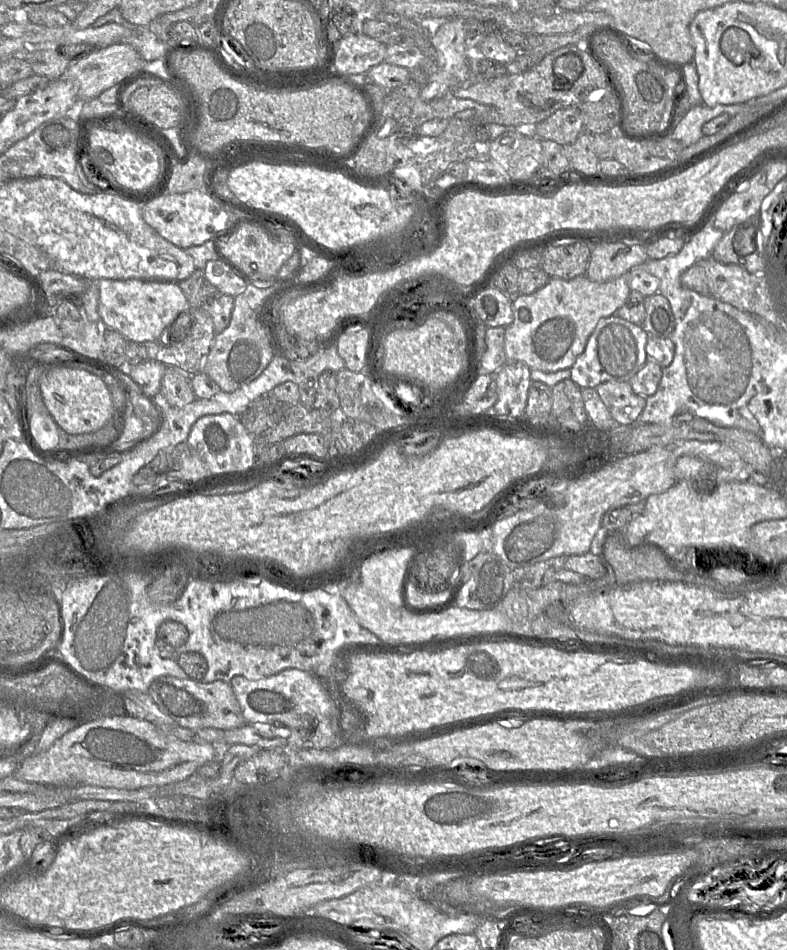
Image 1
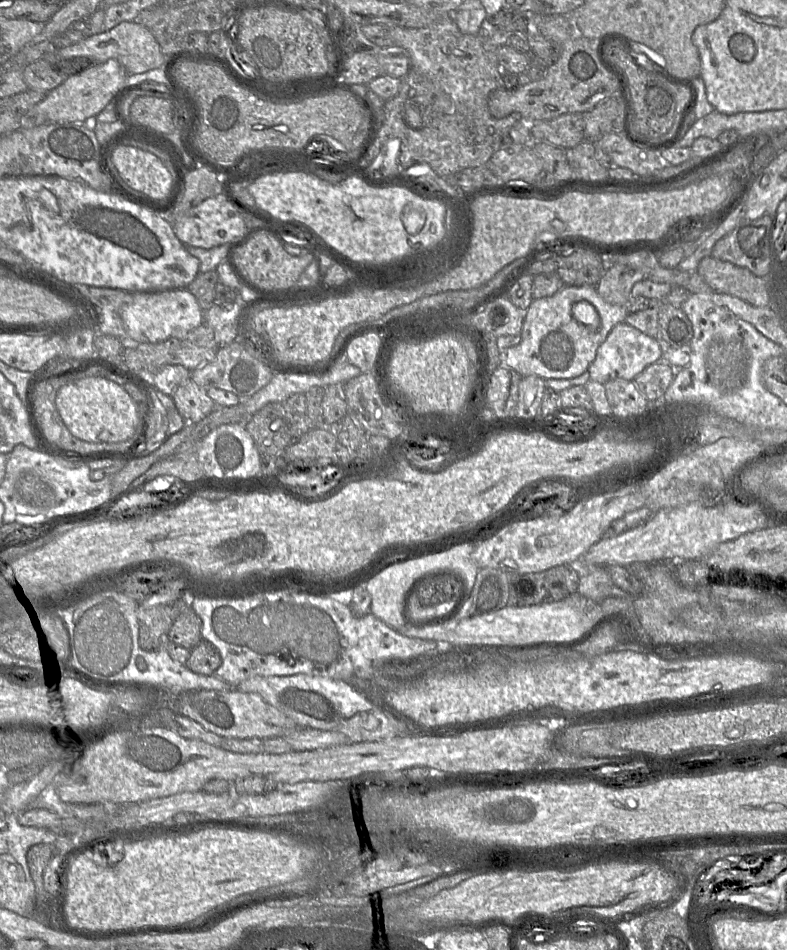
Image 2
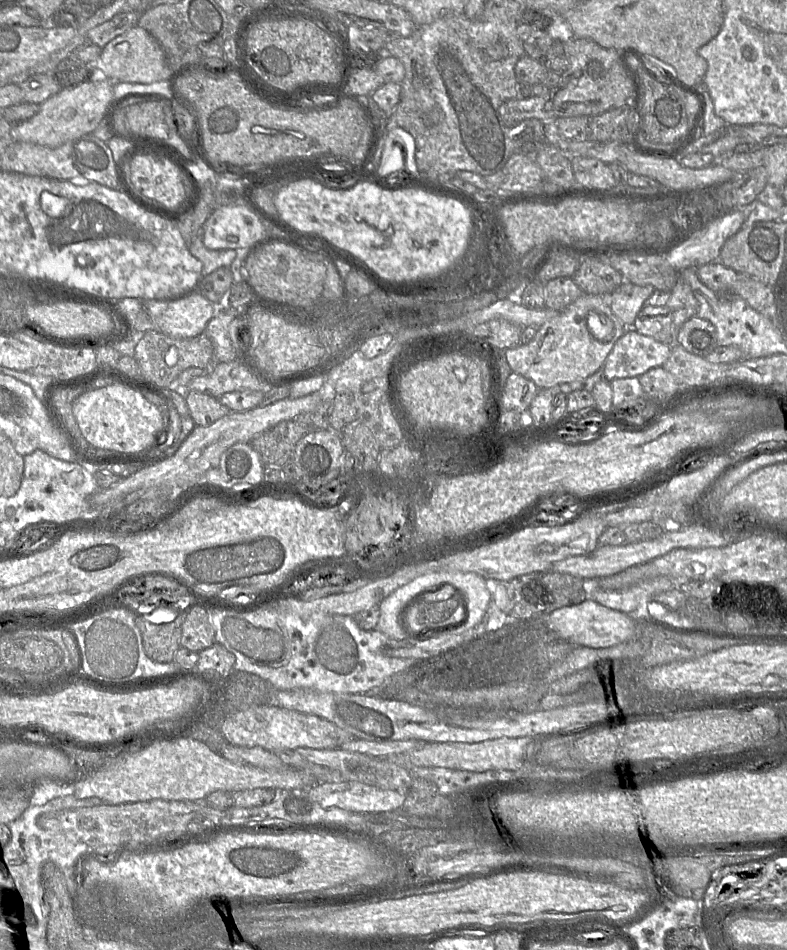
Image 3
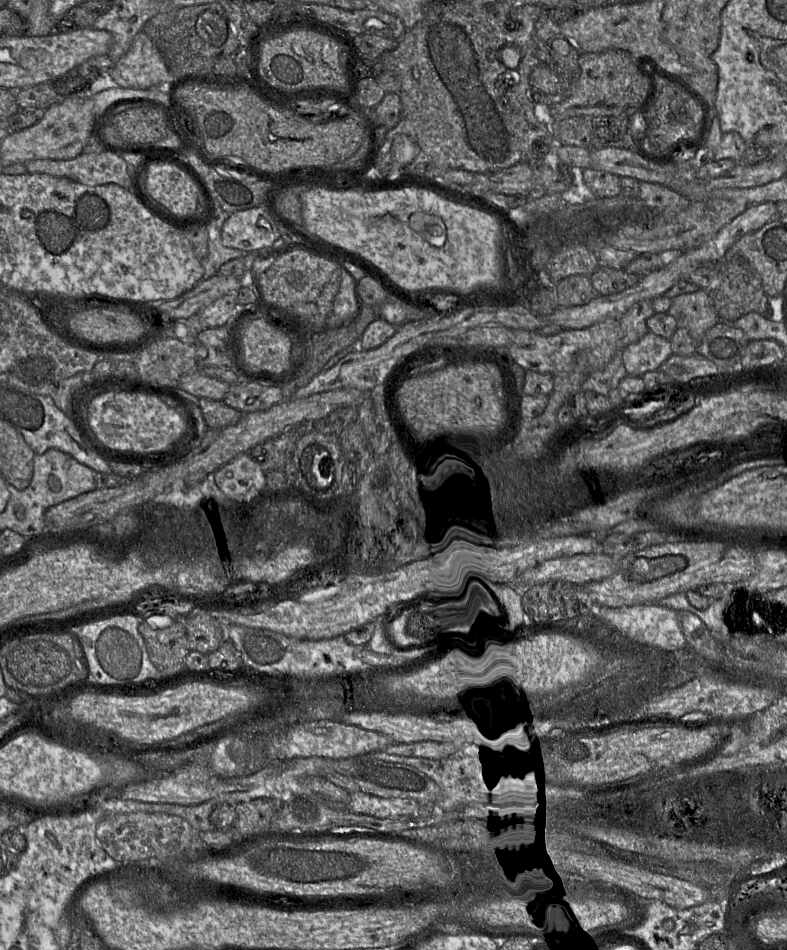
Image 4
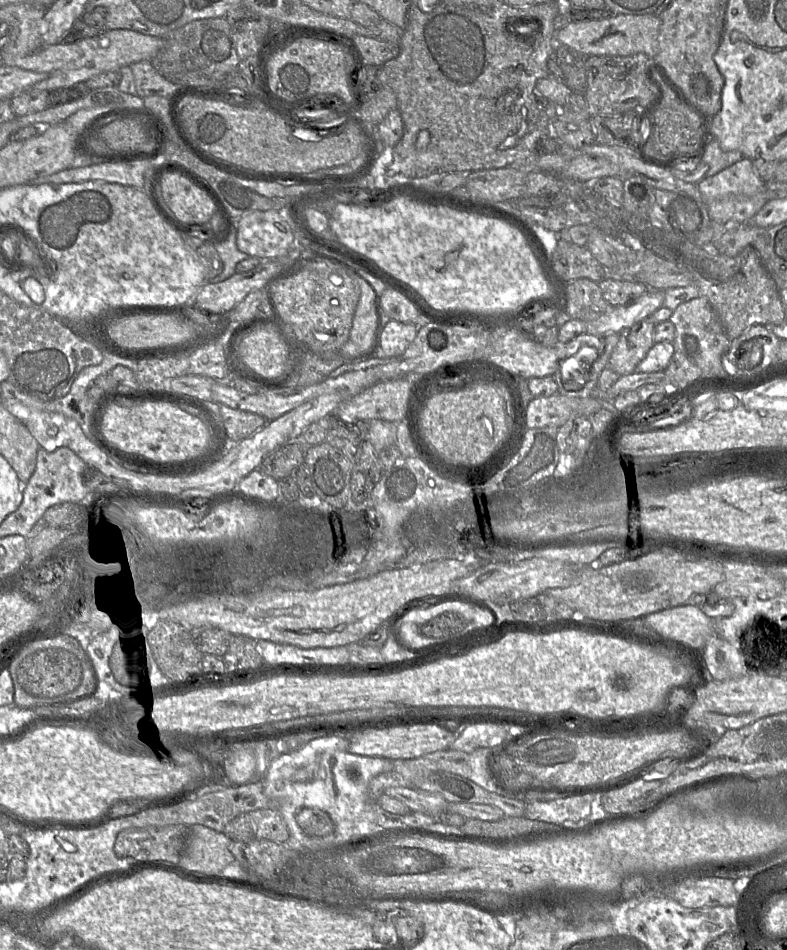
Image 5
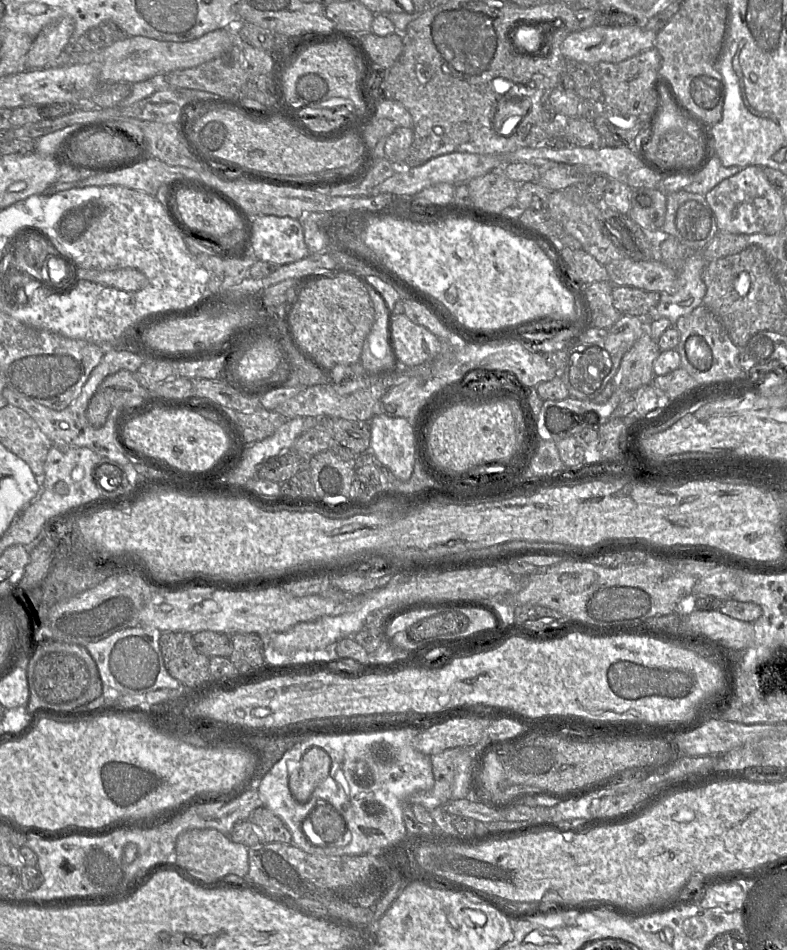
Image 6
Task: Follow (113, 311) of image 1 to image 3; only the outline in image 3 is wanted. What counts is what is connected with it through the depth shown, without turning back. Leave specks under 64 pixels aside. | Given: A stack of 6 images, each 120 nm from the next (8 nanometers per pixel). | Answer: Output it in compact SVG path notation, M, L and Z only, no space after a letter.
M192 291L192 292L184 295L184 296L181 296L180 298L172 299L172 300L166 300L166 301L168 301L168 307L163 312L163 314L157 319L157 330L151 330L151 331L159 331L159 332L161 332L161 333L163 333L169 337L172 337L172 338L193 338L193 337L196 337L197 335L203 333L208 322L213 318L213 316L217 313L217 310L219 309L218 305L215 305L212 302L210 302L199 291Z

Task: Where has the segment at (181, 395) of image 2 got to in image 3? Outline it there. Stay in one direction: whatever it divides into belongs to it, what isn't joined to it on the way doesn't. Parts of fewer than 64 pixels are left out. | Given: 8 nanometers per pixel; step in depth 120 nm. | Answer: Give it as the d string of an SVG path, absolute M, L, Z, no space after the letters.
M192 390L186 394L185 401L196 426L209 426L231 412L217 398Z

